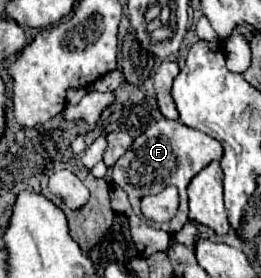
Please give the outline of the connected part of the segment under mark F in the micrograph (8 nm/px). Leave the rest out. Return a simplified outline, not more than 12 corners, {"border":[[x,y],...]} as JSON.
{"border":[[162,118],[114,164],[112,180],[140,200],[176,186],[180,208],[150,226],[178,232],[190,220],[188,184],[222,160],[222,144]]}

